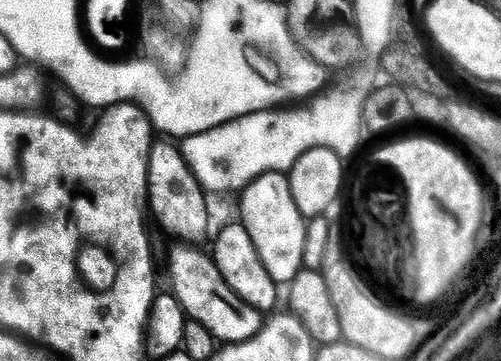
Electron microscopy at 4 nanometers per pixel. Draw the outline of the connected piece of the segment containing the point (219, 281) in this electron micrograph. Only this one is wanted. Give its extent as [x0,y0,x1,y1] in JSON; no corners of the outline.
[168,242,265,345]

